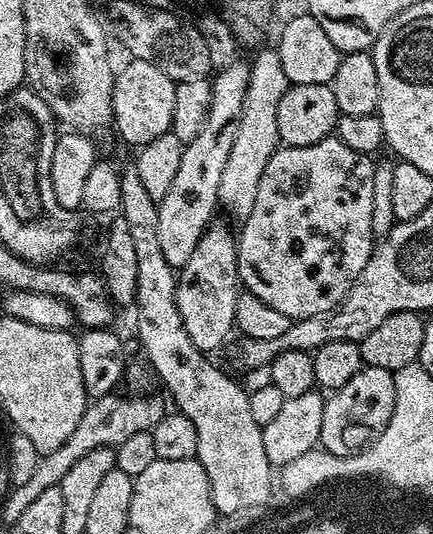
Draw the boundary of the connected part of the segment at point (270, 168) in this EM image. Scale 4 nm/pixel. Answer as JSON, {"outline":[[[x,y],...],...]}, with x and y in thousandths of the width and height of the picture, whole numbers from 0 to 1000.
{"outline":[[[758,258],[732,266],[723,273],[686,273],[667,277],[647,273],[612,303],[612,318],[603,326],[603,341],[594,341],[594,371],[584,371],[584,393],[559,414],[561,429],[547,434],[547,506],[554,534],[568,545],[594,551],[603,566],[630,573],[630,581],[649,581],[667,597],[693,599],[714,596],[723,588],[744,592],[771,586],[788,564],[799,558],[801,545],[815,536],[824,513],[843,506],[843,491],[852,491],[861,470],[861,326],[868,301],[843,288],[824,288],[824,281],[806,281],[797,266],[781,258]]]}

